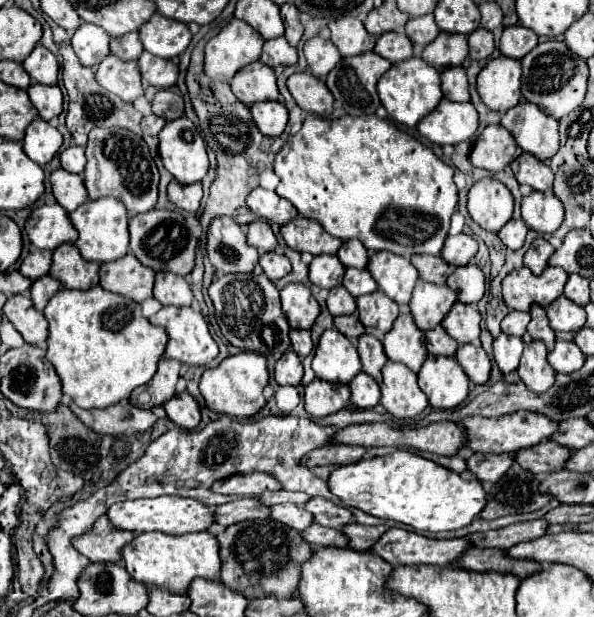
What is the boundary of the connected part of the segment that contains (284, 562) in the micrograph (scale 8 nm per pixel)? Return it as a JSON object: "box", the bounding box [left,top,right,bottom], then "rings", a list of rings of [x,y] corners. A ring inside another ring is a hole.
{"box":[218,519,312,599],"rings":[[[258,519],[258,521],[244,521],[226,527],[224,533],[218,535],[220,543],[220,559],[222,559],[222,573],[220,579],[226,587],[246,593],[250,599],[258,599],[262,595],[274,597],[292,597],[296,595],[298,581],[300,581],[300,567],[306,559],[310,559],[312,547],[302,541],[300,533],[280,525],[272,519]],[[248,577],[250,587],[242,589],[240,579]]]}

